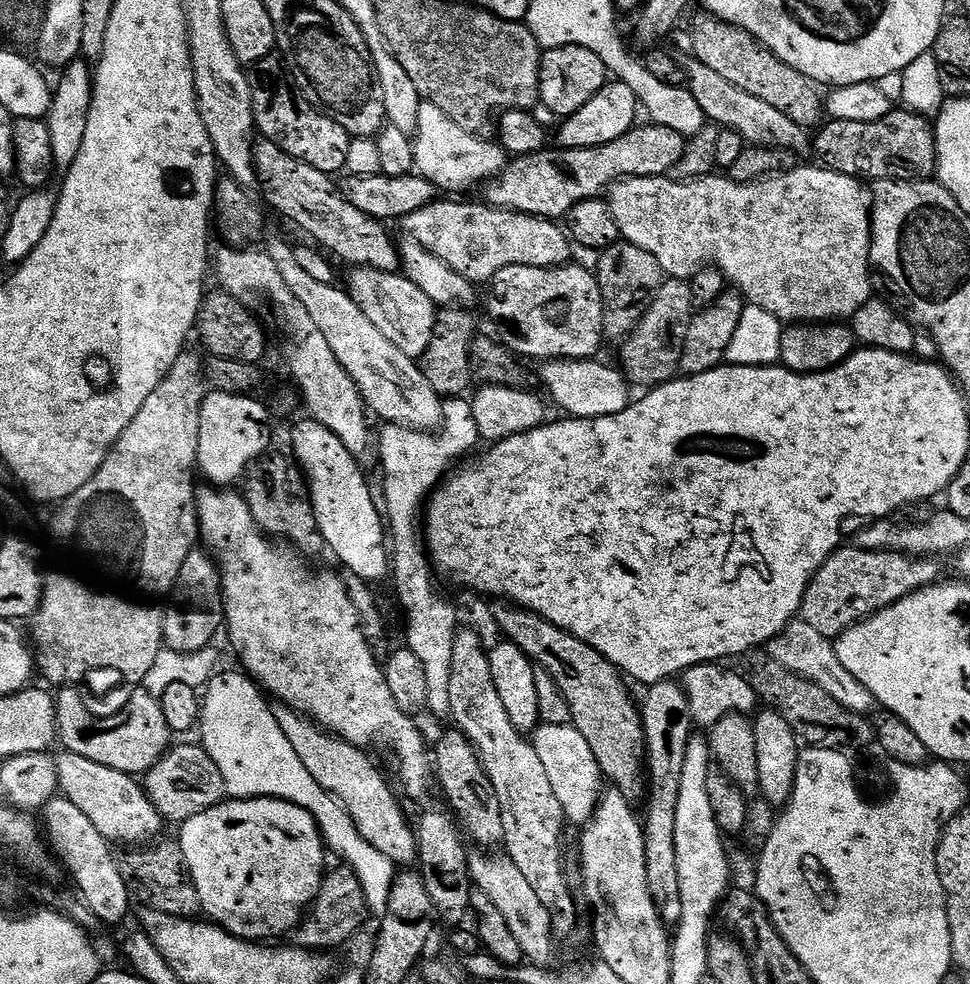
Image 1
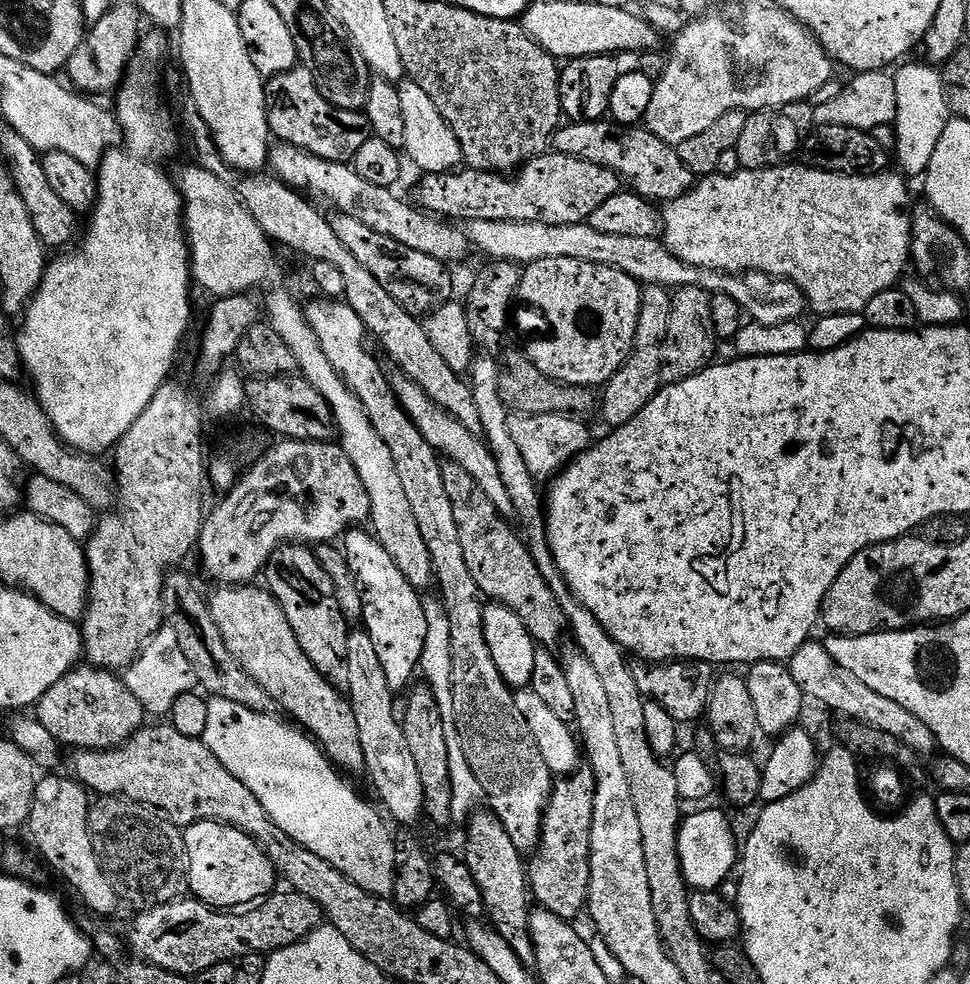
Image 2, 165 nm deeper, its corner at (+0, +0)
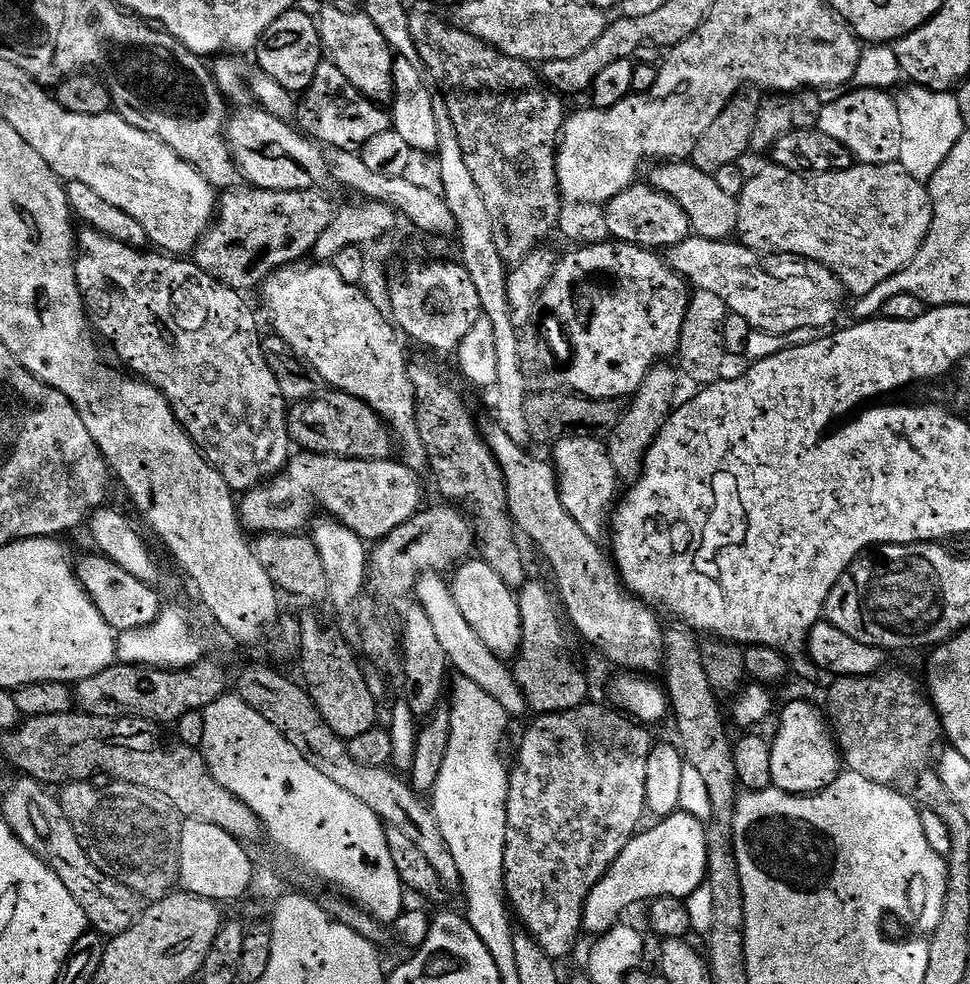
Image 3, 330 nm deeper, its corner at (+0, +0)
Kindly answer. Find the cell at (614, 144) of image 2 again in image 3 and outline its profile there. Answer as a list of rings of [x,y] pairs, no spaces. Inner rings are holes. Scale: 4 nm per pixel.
[[[669,160],[655,165],[650,177],[652,187],[664,192],[682,210],[690,222],[693,233],[707,240],[728,240],[736,228],[737,197],[726,194],[716,183],[713,173],[703,172],[684,160]]]

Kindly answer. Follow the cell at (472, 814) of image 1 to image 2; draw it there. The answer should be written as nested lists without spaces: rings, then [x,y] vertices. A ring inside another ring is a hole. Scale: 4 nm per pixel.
[[[476,810],[467,817],[468,845],[462,851],[462,858],[467,862],[470,874],[474,874],[474,882],[478,882],[478,890],[482,894],[484,912],[502,938],[518,954],[518,958],[529,966],[535,965],[536,951],[530,934],[530,889],[526,875],[526,860],[520,851],[510,842],[510,834],[506,834],[506,826],[495,812]]]

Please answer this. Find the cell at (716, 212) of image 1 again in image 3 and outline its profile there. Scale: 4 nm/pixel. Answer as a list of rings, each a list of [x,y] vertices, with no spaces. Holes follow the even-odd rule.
[[[856,162],[847,168],[841,168],[835,172],[817,172],[815,174],[791,172],[785,168],[777,168],[775,166],[767,167],[762,169],[757,176],[749,175],[744,189],[739,194],[736,205],[736,228],[734,231],[739,243],[746,245],[747,248],[754,249],[755,252],[804,256],[807,260],[818,262],[822,266],[829,268],[840,279],[840,285],[844,287],[845,293],[849,297],[859,298],[865,296],[870,290],[874,290],[874,286],[886,282],[886,278],[890,278],[895,272],[901,272],[914,258],[914,254],[918,254],[918,250],[930,230],[932,199],[928,197],[928,189],[921,181],[915,180],[899,163],[870,165]]]

